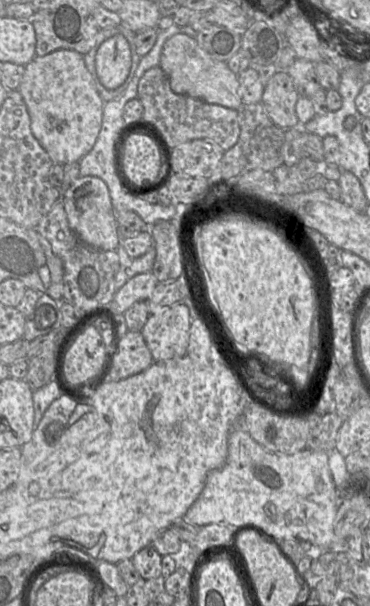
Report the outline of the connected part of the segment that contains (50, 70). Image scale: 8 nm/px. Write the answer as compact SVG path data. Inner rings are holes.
M59 49L45 56L35 56L25 66L18 91L30 116L31 132L53 164L79 162L92 150L102 125L104 101L96 90L84 55Z

